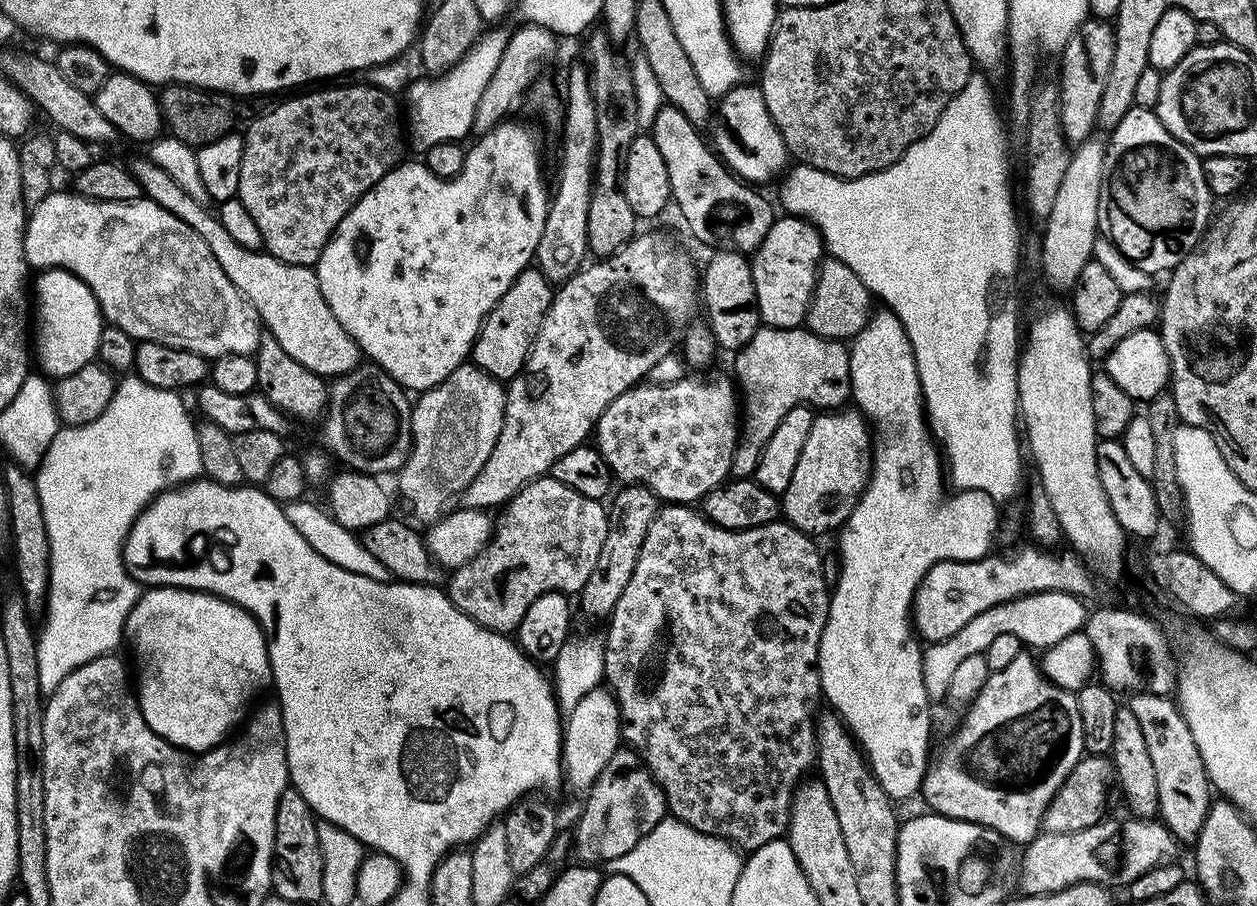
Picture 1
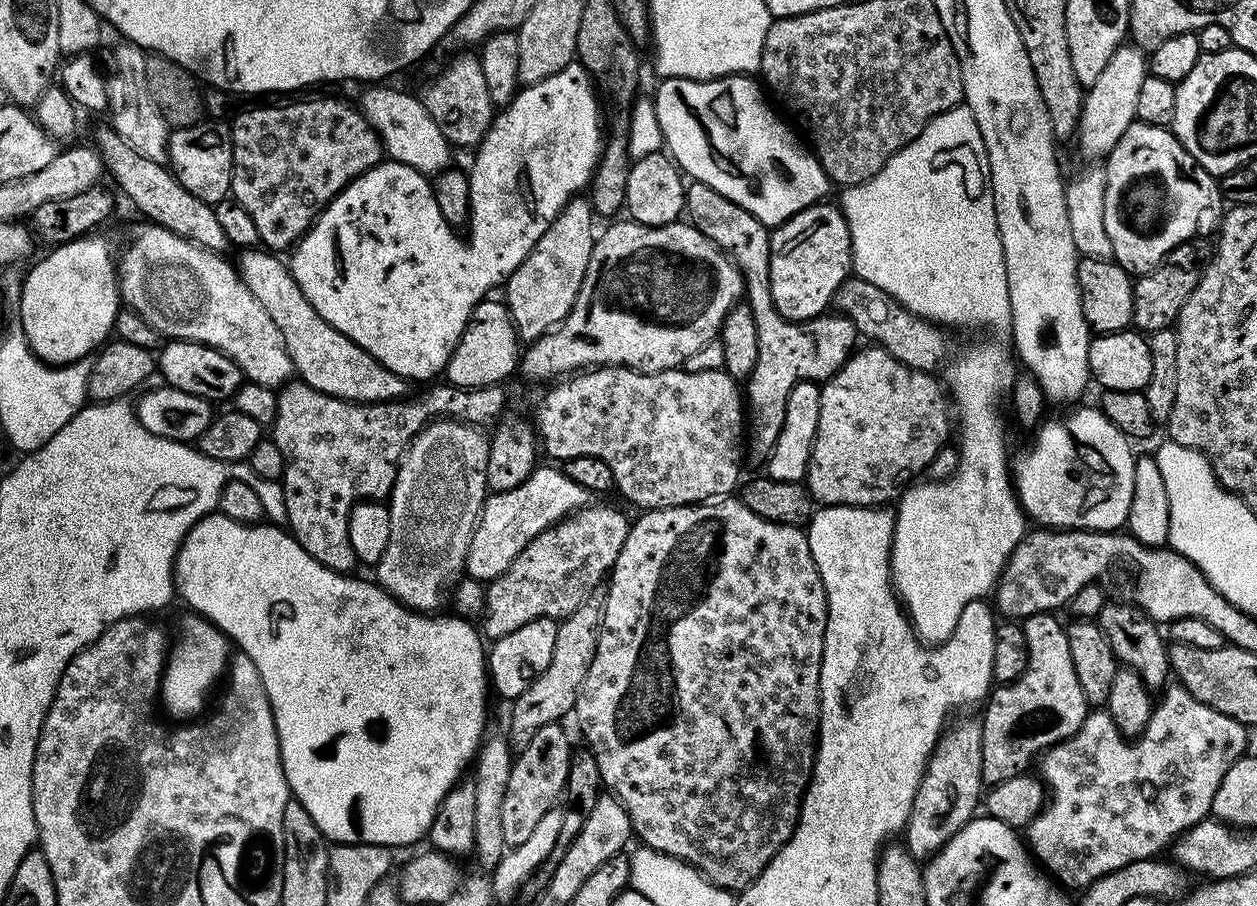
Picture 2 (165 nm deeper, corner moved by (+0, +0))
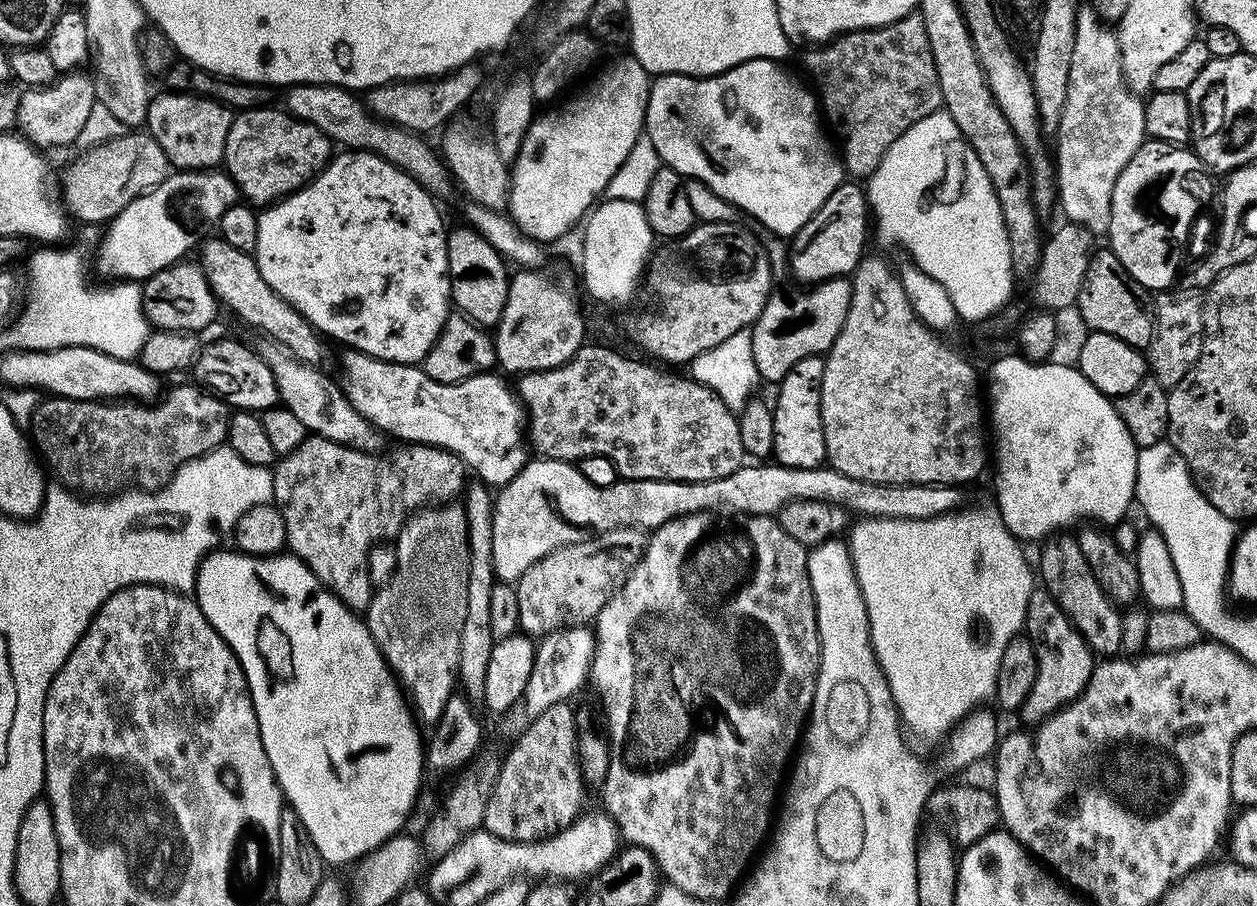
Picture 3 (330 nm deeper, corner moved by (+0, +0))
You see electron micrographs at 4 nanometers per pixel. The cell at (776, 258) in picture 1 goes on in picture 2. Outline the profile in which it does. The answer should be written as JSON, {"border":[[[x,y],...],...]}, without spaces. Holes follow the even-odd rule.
{"border":[[[821,202],[819,204],[811,204],[806,210],[802,210],[798,214],[794,214],[786,223],[775,225],[771,229],[768,241],[770,242],[770,294],[774,298],[774,306],[778,310],[778,314],[783,320],[813,320],[816,316],[825,315],[829,311],[834,294],[838,290],[838,286],[842,286],[842,282],[848,279],[853,271],[852,266],[852,239],[850,238],[850,230],[848,223],[844,217],[843,211],[835,203]]]}

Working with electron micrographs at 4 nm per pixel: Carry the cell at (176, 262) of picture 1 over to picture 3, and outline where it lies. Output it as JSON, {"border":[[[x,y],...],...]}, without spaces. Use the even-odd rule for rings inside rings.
{"border":[[[264,342],[264,345],[259,345],[258,351],[274,374],[280,404],[289,408],[301,420],[302,426],[308,428],[309,433],[339,444],[348,444],[351,448],[367,449],[371,445],[368,443],[374,435],[372,424],[366,418],[362,418],[362,414],[358,414],[354,406],[350,406],[339,383],[333,377],[331,380],[330,377],[323,376],[319,367],[304,364],[275,342]]]}

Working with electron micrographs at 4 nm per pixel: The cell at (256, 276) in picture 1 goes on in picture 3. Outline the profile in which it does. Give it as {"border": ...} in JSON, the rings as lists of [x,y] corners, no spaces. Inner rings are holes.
{"border":[[[345,351],[340,360],[338,383],[344,397],[366,418],[373,429],[397,436],[397,441],[410,444],[435,444],[464,459],[465,465],[477,472],[479,479],[489,486],[503,486],[516,477],[530,459],[530,448],[526,443],[526,409],[515,391],[503,380],[503,375],[480,372],[457,384],[434,382],[425,374],[423,367],[414,364],[395,364],[367,356],[365,352]]]}

